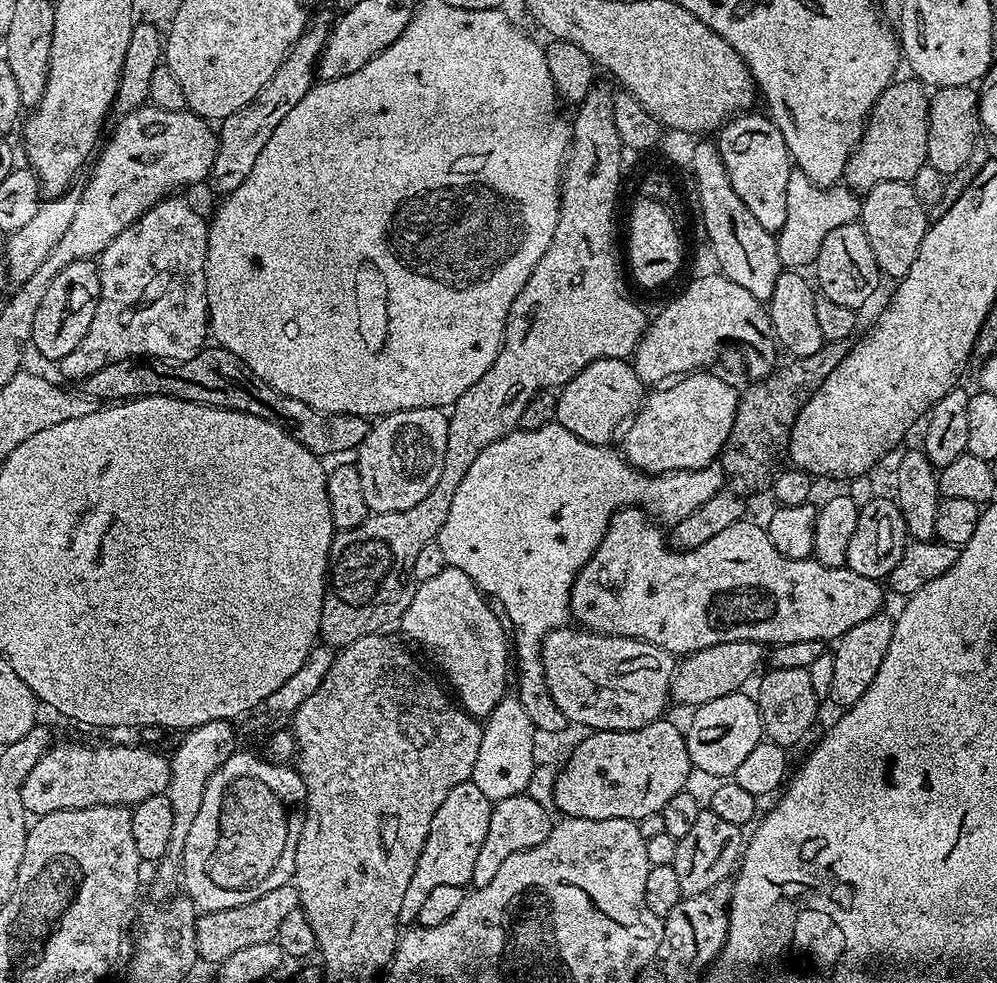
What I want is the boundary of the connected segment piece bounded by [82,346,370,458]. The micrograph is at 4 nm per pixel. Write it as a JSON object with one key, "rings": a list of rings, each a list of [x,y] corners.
{"rings":[[[205,346],[198,354],[194,354],[194,358],[175,362],[158,360],[155,356],[127,356],[124,360],[110,362],[101,368],[91,369],[85,376],[88,377],[82,381],[84,391],[94,394],[102,402],[136,400],[139,396],[169,396],[215,408],[238,410],[242,414],[254,414],[254,418],[266,418],[266,422],[274,422],[282,430],[286,430],[286,434],[290,434],[290,438],[294,438],[294,442],[302,442],[302,446],[306,446],[315,456],[321,458],[336,456],[339,452],[350,451],[349,453],[351,453],[353,450],[359,449],[360,443],[366,438],[370,427],[369,421],[363,416],[319,412],[306,406],[306,402],[298,402],[298,398],[290,398],[290,394],[282,394],[278,390],[274,390],[274,386],[262,382],[262,378],[258,378],[258,374],[250,371],[237,356],[230,354],[230,350],[219,346]]]}

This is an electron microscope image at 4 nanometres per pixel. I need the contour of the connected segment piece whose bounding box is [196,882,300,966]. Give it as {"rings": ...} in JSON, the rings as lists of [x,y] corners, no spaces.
{"rings":[[[289,882],[278,886],[278,890],[270,890],[270,894],[262,894],[262,898],[254,898],[254,902],[246,902],[242,906],[234,906],[230,910],[214,910],[196,917],[197,954],[201,961],[211,966],[219,966],[223,960],[230,958],[237,950],[245,946],[258,946],[258,942],[273,942],[278,934],[278,925],[286,919],[290,910],[300,907],[300,891],[295,883]]]}

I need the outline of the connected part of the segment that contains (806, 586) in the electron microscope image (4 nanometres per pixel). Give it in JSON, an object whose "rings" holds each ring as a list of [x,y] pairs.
{"rings":[[[635,506],[621,508],[619,512],[613,514],[612,521],[608,523],[608,529],[598,544],[598,550],[594,550],[594,554],[588,559],[586,566],[582,566],[582,570],[574,578],[569,602],[571,619],[573,621],[576,619],[577,622],[575,621],[575,623],[581,629],[590,632],[601,632],[603,636],[632,636],[635,640],[645,640],[662,650],[671,652],[677,658],[683,658],[691,652],[706,650],[710,646],[718,646],[722,642],[734,642],[735,640],[754,640],[756,643],[765,646],[775,646],[786,642],[802,642],[803,640],[835,642],[839,640],[842,634],[846,634],[846,630],[850,630],[850,626],[858,626],[858,622],[866,622],[866,618],[870,618],[875,612],[881,611],[885,607],[885,589],[882,587],[881,581],[862,578],[862,574],[854,574],[854,570],[850,570],[847,566],[827,568],[819,564],[814,558],[806,560],[786,558],[782,554],[778,554],[774,542],[770,542],[767,527],[763,523],[755,524],[754,521],[748,519],[741,518],[738,522],[726,526],[726,530],[714,534],[714,538],[707,539],[697,548],[673,550],[666,539],[665,533],[663,536],[658,530],[660,528],[655,523],[652,523],[653,525],[648,524],[650,516],[643,508]]]}

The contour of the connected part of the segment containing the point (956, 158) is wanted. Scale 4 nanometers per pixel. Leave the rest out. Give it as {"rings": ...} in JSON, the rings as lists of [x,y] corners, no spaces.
{"rings":[[[972,86],[938,88],[931,93],[928,102],[928,164],[943,176],[950,177],[962,166],[969,164],[970,154],[981,139],[980,97]]]}

